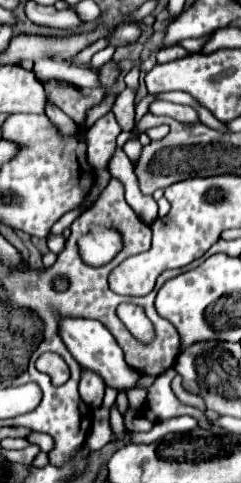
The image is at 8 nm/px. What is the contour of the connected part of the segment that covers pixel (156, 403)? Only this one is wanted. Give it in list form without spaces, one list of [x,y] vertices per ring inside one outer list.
[[[168,370],[166,374],[162,374],[154,380],[154,384],[148,388],[148,400],[146,400],[146,406],[142,410],[142,416],[150,422],[162,422],[162,420],[168,420],[174,416],[192,416],[198,420],[198,426],[202,430],[220,432],[222,428],[210,424],[210,420],[198,408],[186,406],[174,396],[170,384],[172,384],[176,374],[178,374],[176,370]]]

